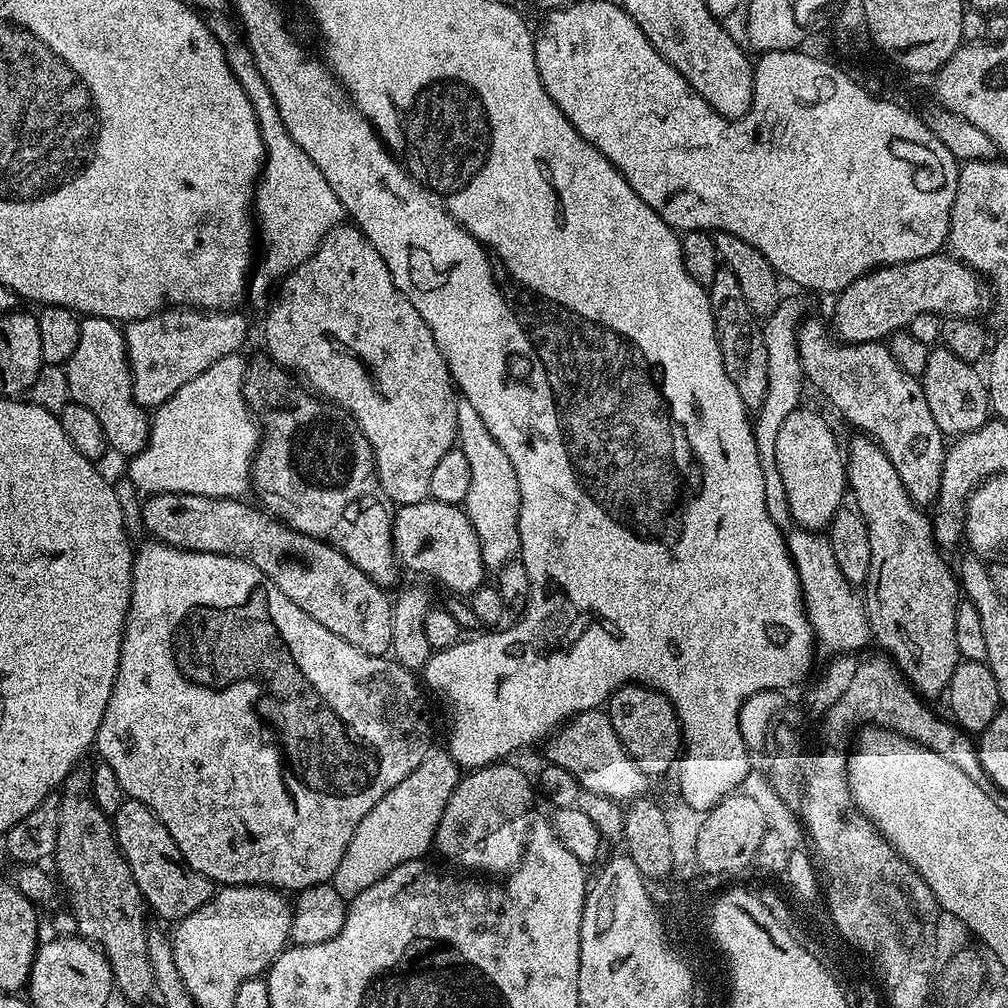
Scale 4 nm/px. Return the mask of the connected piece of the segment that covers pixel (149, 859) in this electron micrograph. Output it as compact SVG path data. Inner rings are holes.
M125 798L122 810L118 810L114 817L114 827L120 852L130 866L130 874L134 874L134 882L138 882L145 905L151 911L153 908L162 919L171 922L185 920L212 897L213 881L207 880L188 865L186 858L182 858L182 850L178 850L174 838L170 838L170 830L162 826L148 805Z

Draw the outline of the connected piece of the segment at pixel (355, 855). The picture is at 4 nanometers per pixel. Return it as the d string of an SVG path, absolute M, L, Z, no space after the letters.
M429 751L428 757L394 790L390 790L358 822L358 830L354 830L354 838L350 838L350 846L346 846L346 854L342 862L338 862L338 870L330 881L333 888L345 898L351 898L366 886L374 886L390 870L402 866L411 860L421 859L427 848L433 847L438 822L442 818L442 810L446 810L446 802L454 794L457 784L462 779L462 769L447 751Z

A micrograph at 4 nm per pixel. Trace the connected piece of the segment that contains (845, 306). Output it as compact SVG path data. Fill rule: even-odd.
M937 254L874 268L862 278L850 282L835 300L836 309L830 319L835 335L845 344L874 344L887 341L889 336L907 329L918 314L935 312L944 318L979 317L988 300L990 304L990 288L976 269L968 267L964 261L951 254Z

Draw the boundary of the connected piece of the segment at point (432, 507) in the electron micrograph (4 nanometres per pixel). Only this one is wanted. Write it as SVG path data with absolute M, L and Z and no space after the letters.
M431 498L417 504L403 505L395 513L392 521L392 543L395 547L399 563L405 569L413 568L416 572L425 572L436 580L441 580L446 587L460 598L471 597L485 583L484 553L478 542L476 528L470 522L467 511L461 505L438 502Z

